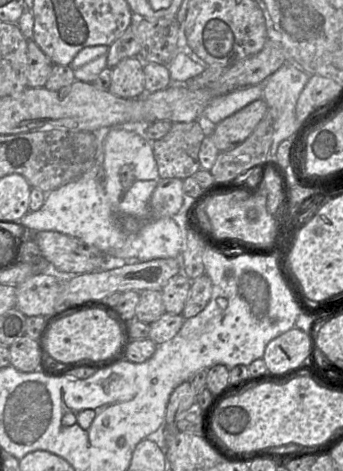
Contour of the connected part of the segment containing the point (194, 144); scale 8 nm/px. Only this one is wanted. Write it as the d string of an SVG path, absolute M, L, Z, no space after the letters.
M196 120L173 123L164 137L152 142L159 177L185 179L200 170L199 151L204 137Z

